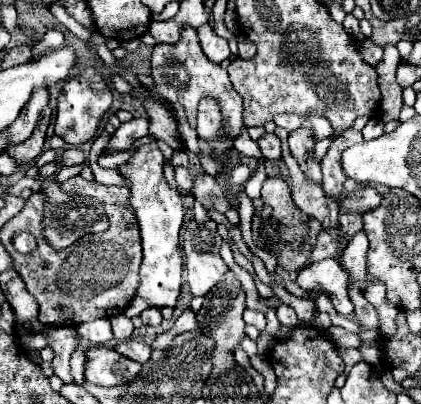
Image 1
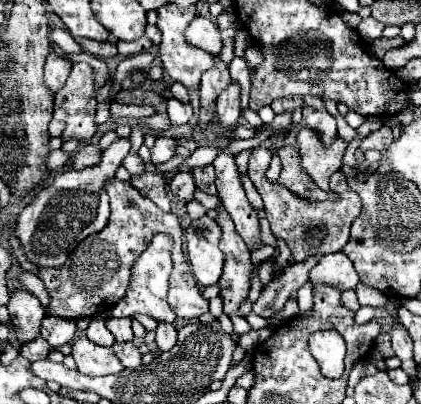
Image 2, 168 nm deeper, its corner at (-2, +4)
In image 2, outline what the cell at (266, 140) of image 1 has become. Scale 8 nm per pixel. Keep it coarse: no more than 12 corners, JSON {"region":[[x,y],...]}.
{"region":[[255,148],[249,176],[265,202],[287,264],[339,252],[361,200],[339,170],[339,200],[305,200],[267,180],[269,150]]}

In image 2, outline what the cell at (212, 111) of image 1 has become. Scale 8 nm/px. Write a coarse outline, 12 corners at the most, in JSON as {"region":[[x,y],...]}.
{"region":[[215,64],[201,76],[201,106],[215,108],[215,100],[229,84],[227,64]]}

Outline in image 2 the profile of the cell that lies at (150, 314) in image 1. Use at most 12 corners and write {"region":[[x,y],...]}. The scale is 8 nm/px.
{"region":[[159,324],[155,334],[161,352],[177,342],[173,324]]}

